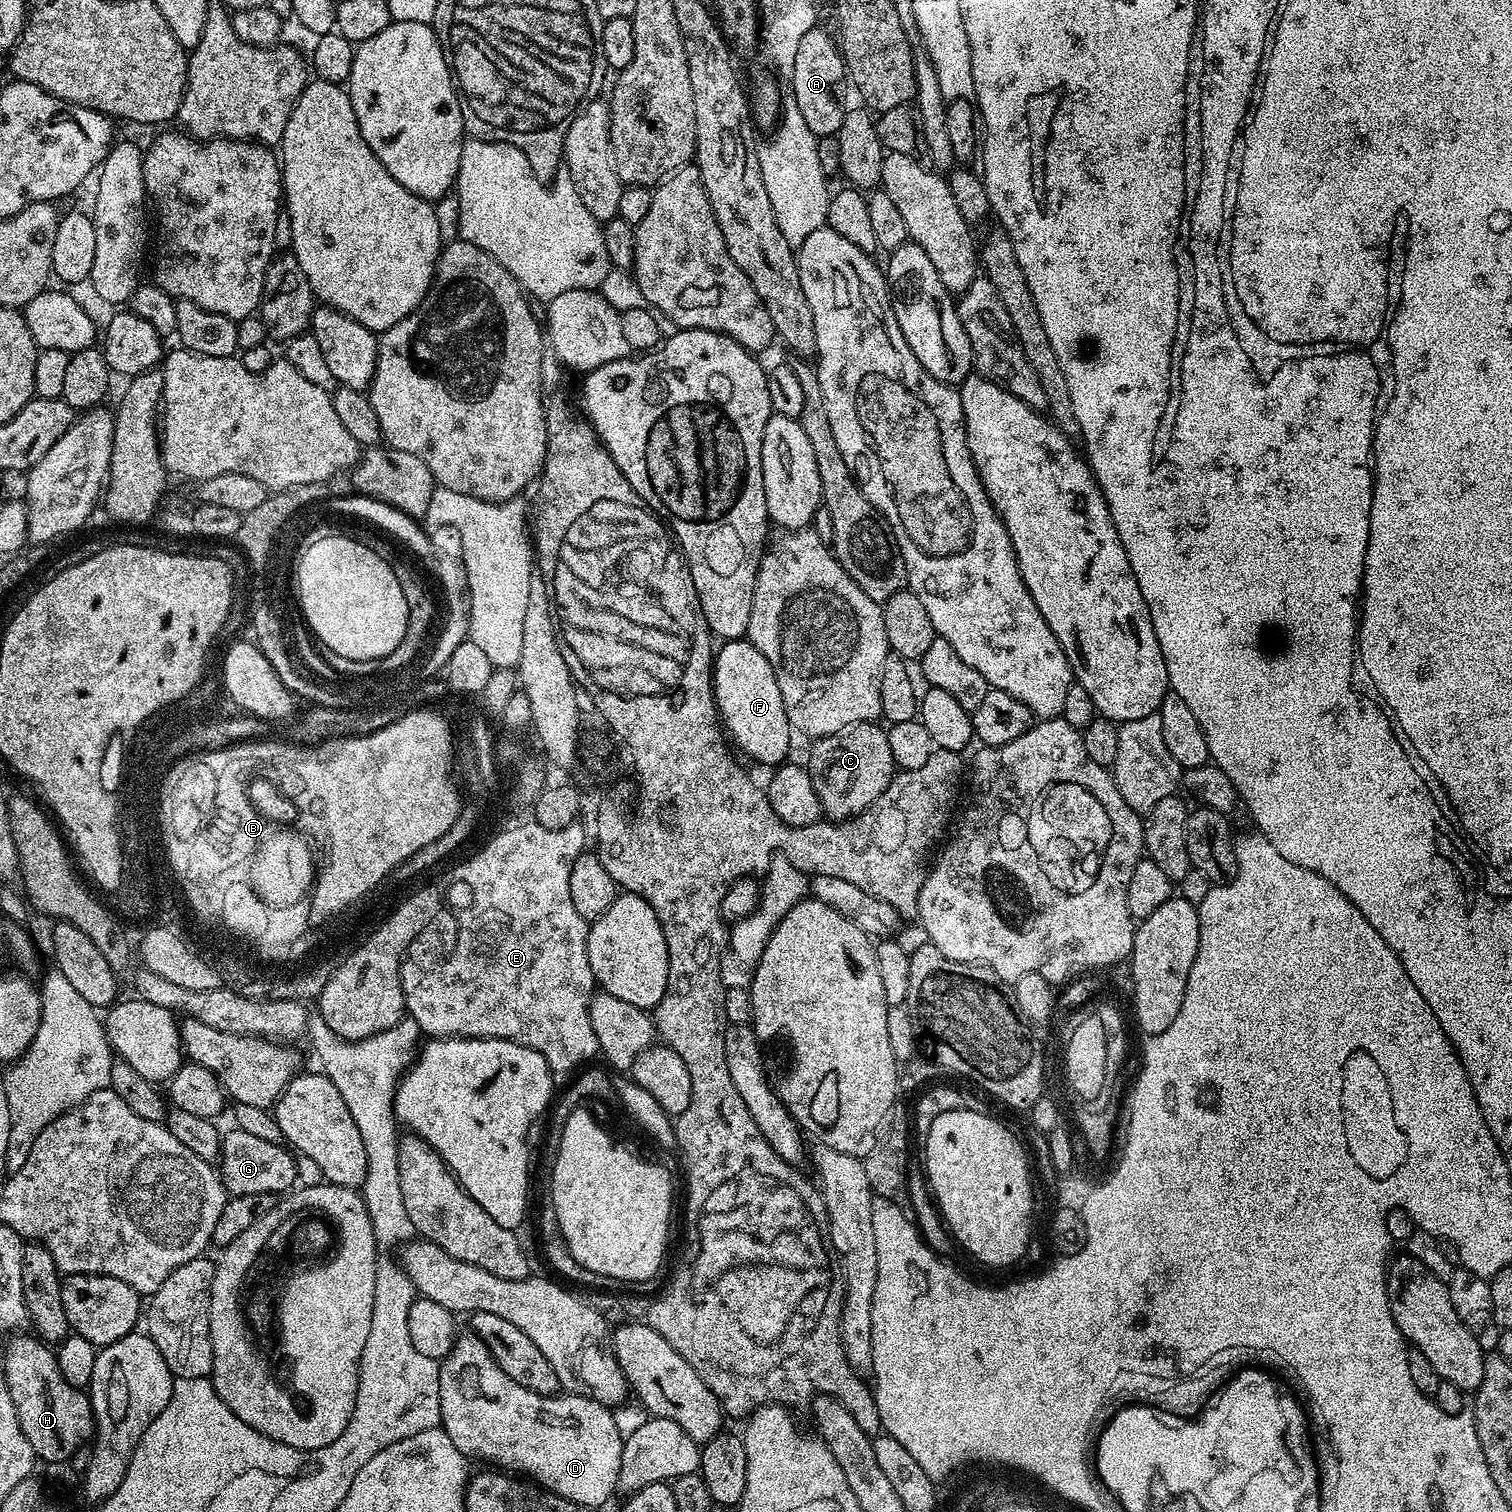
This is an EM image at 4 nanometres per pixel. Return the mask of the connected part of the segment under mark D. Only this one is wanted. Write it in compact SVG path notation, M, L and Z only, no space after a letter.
M475 1334L467 1335L457 1335L450 1354L440 1361L439 1427L450 1434L450 1442L454 1442L460 1453L473 1461L485 1460L488 1463L485 1465L495 1466L512 1474L523 1474L529 1481L555 1496L600 1510L611 1498L612 1492L617 1491L618 1470L622 1462L624 1440L614 1426L613 1409L585 1396L543 1396L534 1394L534 1390L526 1390L526 1386L518 1386L518 1382L514 1382L510 1374L502 1374L502 1366L494 1362L487 1346Z

